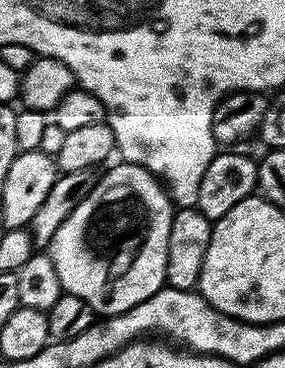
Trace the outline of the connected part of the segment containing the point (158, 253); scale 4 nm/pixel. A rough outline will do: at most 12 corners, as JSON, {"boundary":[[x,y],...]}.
{"boundary":[[112,164],[49,246],[112,317],[167,280],[168,190]]}

